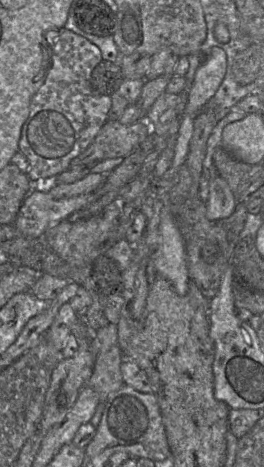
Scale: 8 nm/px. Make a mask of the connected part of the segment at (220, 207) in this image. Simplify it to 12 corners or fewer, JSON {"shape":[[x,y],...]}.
{"shape":[[217,175],[209,184],[206,216],[228,218],[237,197]]}

